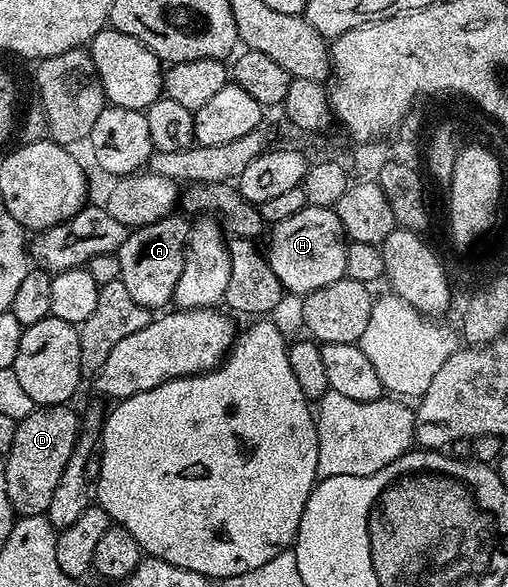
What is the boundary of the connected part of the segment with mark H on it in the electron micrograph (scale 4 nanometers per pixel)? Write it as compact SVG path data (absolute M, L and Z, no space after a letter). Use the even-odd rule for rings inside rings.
M308 207L272 229L273 241L267 247L269 264L275 270L286 293L308 294L336 280L346 279L349 250L345 227L331 208Z

